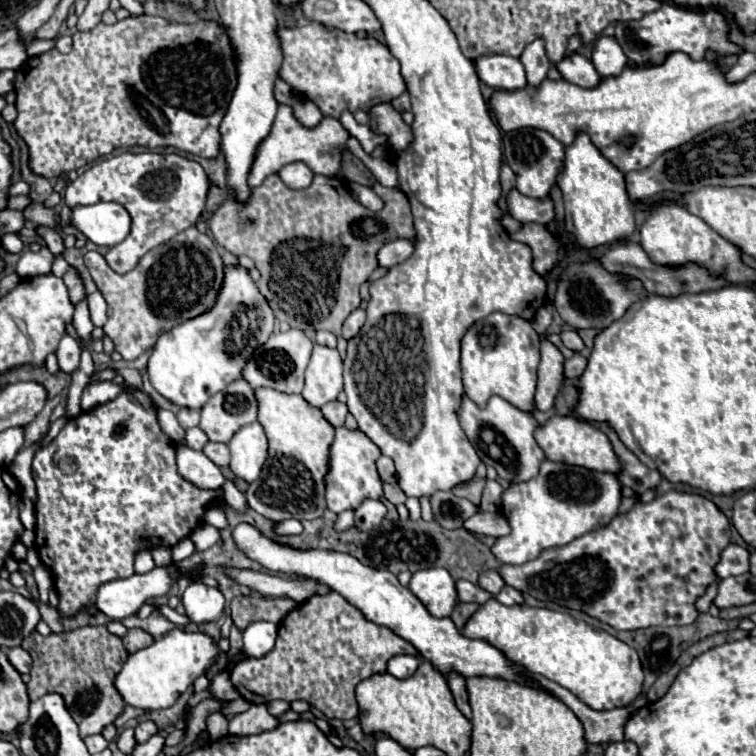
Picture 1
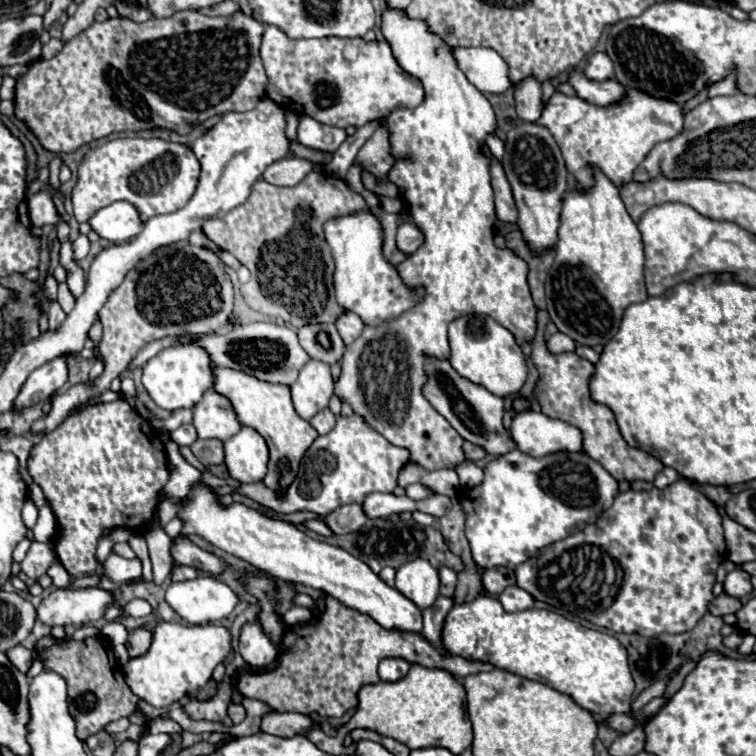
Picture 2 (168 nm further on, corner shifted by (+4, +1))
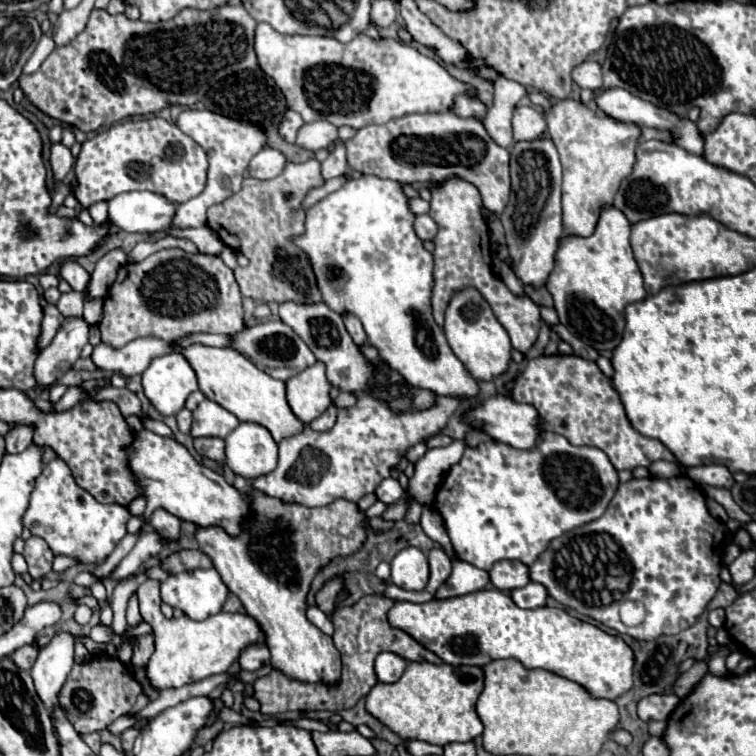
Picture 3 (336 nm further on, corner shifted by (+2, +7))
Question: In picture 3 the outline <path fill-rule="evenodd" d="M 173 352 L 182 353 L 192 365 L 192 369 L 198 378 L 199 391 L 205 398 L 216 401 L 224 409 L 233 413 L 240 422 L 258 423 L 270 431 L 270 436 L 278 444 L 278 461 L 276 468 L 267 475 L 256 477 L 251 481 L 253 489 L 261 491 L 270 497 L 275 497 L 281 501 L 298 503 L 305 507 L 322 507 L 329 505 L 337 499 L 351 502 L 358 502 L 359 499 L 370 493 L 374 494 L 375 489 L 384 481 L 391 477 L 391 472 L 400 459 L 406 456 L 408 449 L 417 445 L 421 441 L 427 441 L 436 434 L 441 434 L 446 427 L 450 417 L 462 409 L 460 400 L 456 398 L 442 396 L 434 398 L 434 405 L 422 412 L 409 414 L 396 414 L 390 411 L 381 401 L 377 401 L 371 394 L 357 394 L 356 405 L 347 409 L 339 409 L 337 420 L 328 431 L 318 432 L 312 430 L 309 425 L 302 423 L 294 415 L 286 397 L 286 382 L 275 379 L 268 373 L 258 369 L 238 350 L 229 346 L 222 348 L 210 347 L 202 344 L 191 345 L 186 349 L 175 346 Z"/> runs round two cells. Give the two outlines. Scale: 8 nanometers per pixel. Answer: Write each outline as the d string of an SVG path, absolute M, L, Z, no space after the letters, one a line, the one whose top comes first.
M202 344L191 345L186 349L175 346L173 352L182 353L192 365L198 378L199 391L205 398L216 401L224 409L233 413L240 422L258 423L270 431L277 444L284 439L302 433L305 423L294 415L286 397L286 382L275 379L258 369L238 350L229 346L222 348Z
M357 394L356 405L339 409L337 420L328 431L318 432L305 425L302 433L278 444L276 468L251 481L253 489L281 501L305 507L322 507L337 499L358 502L391 477L391 472L408 449L441 434L450 417L462 409L460 400L442 396L422 412L396 414L371 394Z

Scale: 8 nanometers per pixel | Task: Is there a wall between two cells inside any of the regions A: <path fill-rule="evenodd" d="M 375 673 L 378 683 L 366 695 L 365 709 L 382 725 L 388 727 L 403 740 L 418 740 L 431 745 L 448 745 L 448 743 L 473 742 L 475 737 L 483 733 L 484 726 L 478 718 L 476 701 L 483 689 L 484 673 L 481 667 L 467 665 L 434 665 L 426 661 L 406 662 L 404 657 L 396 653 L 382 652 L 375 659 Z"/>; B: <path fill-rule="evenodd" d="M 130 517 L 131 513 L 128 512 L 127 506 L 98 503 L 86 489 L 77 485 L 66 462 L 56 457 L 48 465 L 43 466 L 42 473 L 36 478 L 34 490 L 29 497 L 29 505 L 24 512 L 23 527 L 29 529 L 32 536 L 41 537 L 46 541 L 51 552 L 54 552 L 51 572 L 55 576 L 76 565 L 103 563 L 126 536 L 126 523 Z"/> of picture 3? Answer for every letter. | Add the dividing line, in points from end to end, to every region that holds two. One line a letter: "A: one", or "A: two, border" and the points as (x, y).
A: two, border (407, 662), (403, 672), (396, 680), (393, 682), (378, 682)
B: two, border (55, 554), (60, 553), (74, 556), (81, 563)

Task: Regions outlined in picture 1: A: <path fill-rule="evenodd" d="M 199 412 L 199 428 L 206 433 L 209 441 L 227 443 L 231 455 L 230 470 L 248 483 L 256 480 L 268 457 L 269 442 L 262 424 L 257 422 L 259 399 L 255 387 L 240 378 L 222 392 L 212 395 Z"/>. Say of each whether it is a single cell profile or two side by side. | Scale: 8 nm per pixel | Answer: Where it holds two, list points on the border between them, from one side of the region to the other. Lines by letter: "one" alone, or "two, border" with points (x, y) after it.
A: two, border (256, 421), (251, 421), (244, 425), (226, 442)

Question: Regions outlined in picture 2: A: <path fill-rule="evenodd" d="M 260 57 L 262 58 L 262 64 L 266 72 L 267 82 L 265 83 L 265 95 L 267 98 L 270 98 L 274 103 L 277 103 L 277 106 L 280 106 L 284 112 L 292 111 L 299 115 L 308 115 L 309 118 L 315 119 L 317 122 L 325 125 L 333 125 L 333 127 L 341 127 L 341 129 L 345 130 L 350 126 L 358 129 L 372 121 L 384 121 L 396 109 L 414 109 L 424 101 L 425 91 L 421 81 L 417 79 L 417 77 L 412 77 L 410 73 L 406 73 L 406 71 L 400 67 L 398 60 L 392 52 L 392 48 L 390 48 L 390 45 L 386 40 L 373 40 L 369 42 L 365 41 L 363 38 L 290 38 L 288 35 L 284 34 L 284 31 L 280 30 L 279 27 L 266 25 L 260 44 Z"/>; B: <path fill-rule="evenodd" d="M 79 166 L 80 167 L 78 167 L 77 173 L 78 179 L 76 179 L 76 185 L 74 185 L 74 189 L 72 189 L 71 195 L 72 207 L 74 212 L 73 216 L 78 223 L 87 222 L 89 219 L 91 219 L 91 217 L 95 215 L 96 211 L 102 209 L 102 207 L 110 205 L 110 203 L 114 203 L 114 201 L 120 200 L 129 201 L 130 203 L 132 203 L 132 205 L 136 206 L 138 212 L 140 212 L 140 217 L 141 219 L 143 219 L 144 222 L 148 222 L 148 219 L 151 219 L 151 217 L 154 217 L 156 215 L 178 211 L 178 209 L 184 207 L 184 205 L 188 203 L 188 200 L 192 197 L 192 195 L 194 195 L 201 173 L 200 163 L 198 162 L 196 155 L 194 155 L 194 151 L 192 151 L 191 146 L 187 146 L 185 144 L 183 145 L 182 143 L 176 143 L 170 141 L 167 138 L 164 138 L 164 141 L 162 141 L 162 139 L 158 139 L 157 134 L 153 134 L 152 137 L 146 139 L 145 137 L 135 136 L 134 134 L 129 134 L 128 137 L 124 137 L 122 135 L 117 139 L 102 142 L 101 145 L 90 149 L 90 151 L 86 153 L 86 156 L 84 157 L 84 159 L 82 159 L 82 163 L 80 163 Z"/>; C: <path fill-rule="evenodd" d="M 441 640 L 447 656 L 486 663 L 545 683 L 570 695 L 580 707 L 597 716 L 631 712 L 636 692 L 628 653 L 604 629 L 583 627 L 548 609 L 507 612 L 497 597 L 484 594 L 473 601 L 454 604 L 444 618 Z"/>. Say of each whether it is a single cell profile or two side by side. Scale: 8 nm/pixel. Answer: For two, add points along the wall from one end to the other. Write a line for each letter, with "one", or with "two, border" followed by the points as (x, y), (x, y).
A: one
B: one
C: one

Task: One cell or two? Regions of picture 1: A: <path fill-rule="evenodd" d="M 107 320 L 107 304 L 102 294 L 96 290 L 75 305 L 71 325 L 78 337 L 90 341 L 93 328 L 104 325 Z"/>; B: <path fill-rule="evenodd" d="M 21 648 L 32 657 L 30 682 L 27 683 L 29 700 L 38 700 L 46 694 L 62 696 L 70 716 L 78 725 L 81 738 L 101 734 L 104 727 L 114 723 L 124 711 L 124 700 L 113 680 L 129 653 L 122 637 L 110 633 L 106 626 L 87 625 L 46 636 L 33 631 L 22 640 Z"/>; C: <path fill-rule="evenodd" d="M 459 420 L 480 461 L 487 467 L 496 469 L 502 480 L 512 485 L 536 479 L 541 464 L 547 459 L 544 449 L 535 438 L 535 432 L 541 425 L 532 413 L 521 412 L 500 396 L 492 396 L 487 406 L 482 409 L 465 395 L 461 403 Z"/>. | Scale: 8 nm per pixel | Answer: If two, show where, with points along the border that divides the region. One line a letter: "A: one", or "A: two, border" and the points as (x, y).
A: two, border (86, 298), (87, 310), (91, 321), (95, 325)
B: one
C: one

